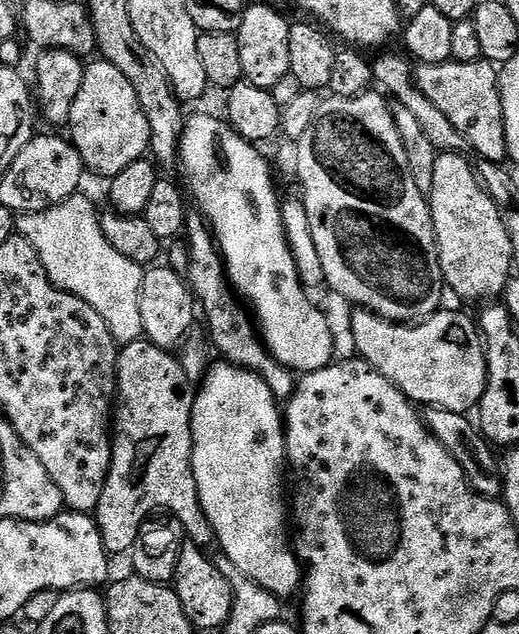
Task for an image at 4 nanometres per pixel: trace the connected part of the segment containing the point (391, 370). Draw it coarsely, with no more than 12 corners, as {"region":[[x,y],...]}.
{"region":[[357,310],[356,355],[414,405],[468,413],[485,389],[472,319]]}

